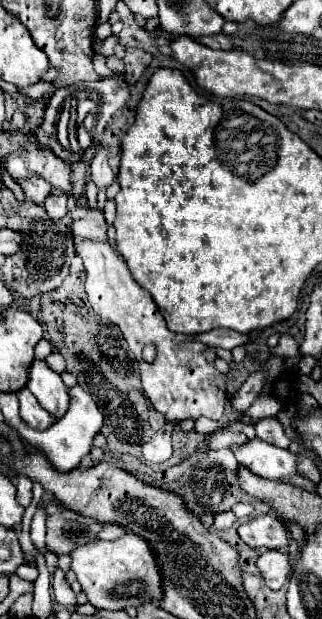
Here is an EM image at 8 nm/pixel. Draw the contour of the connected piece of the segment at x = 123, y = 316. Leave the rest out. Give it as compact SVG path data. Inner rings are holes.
M81 241L75 245L77 255L83 259L87 281L85 291L89 295L89 303L97 315L109 319L117 325L129 343L129 349L135 353L135 359L141 369L143 391L149 397L151 405L171 423L175 425L181 419L197 419L201 415L219 421L225 413L225 377L213 367L215 349L195 341L191 335L173 333L167 329L163 315L153 303L151 295L141 289L141 285L131 277L127 263L121 255L117 255L109 243L91 243ZM145 345L155 345L157 355L153 363L143 361L141 351Z

